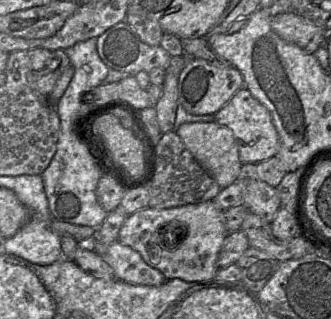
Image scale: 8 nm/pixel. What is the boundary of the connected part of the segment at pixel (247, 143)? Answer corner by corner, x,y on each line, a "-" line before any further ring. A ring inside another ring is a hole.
245,86
239,89
215,114
215,122
226,126
232,131
242,164
257,164
276,156
279,151
279,135
270,112

